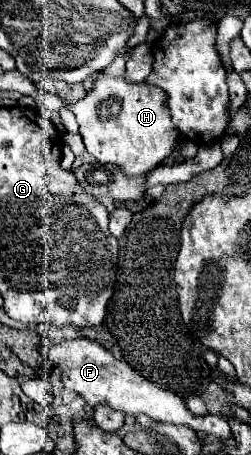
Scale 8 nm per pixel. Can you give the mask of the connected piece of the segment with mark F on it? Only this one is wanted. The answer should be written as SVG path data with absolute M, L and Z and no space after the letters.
M77 339L77 341L65 341L61 345L53 345L51 341L45 341L43 355L55 367L61 369L63 385L67 389L83 395L91 407L95 407L99 403L107 403L109 407L119 409L127 415L145 413L147 417L151 417L155 421L169 421L169 423L187 425L187 427L195 429L197 433L207 433L207 435L217 437L217 439L229 439L229 435L231 435L229 425L219 415L203 415L203 417L193 415L179 395L171 393L169 389L155 385L153 381L147 381L131 365L115 359L111 355L111 351L101 347L97 341Z

